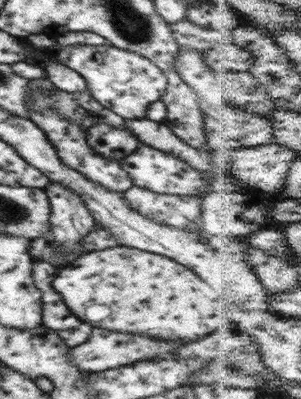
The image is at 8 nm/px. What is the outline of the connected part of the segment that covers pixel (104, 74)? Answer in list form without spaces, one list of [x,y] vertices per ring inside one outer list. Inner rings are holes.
[[[50,46],[48,55],[56,58],[60,63],[68,65],[70,69],[78,71],[86,83],[88,93],[106,109],[116,109],[112,113],[124,117],[124,119],[144,119],[148,106],[161,97],[167,91],[167,77],[164,72],[152,63],[133,51],[120,49],[119,47],[56,47]]]

